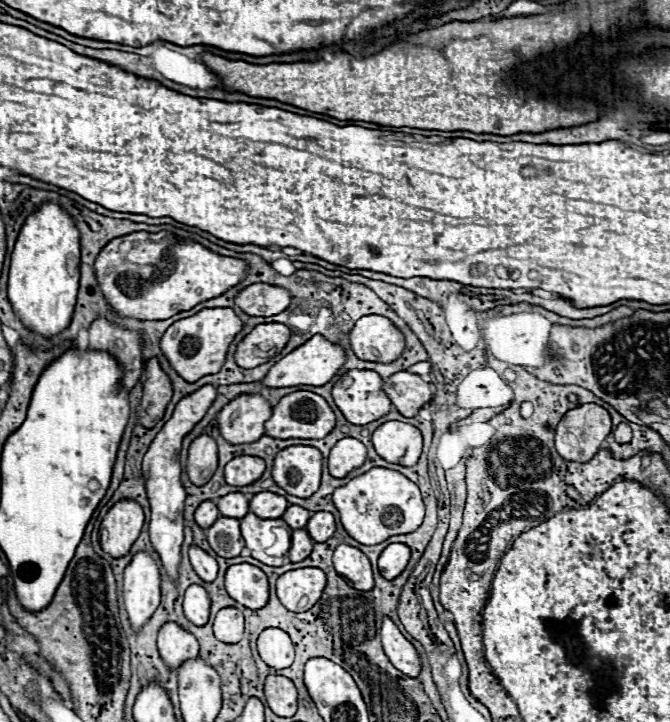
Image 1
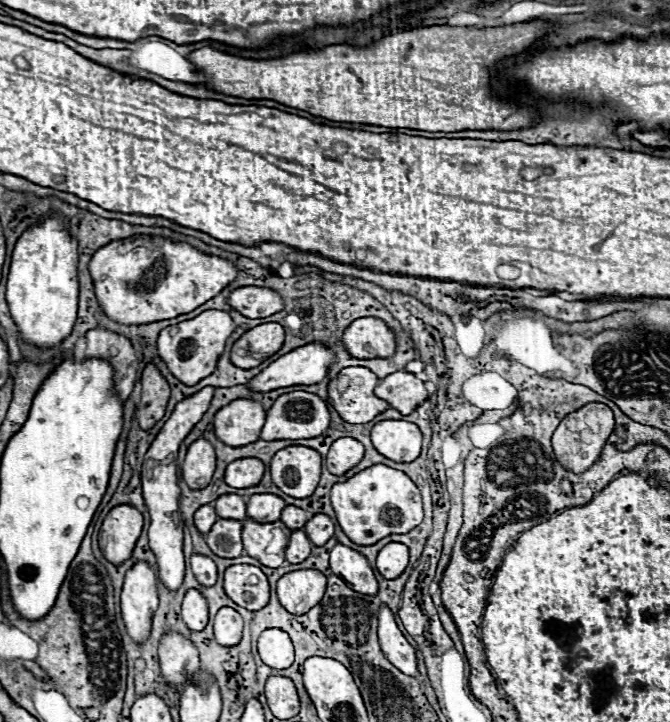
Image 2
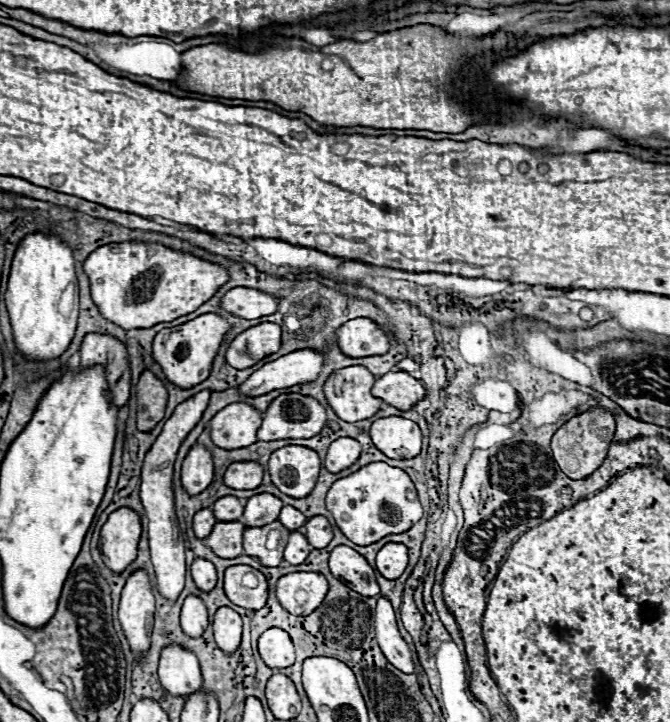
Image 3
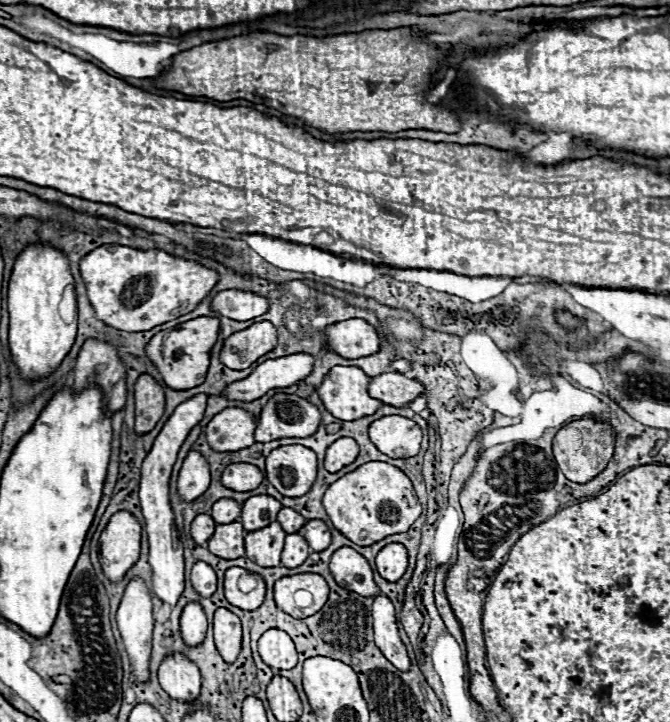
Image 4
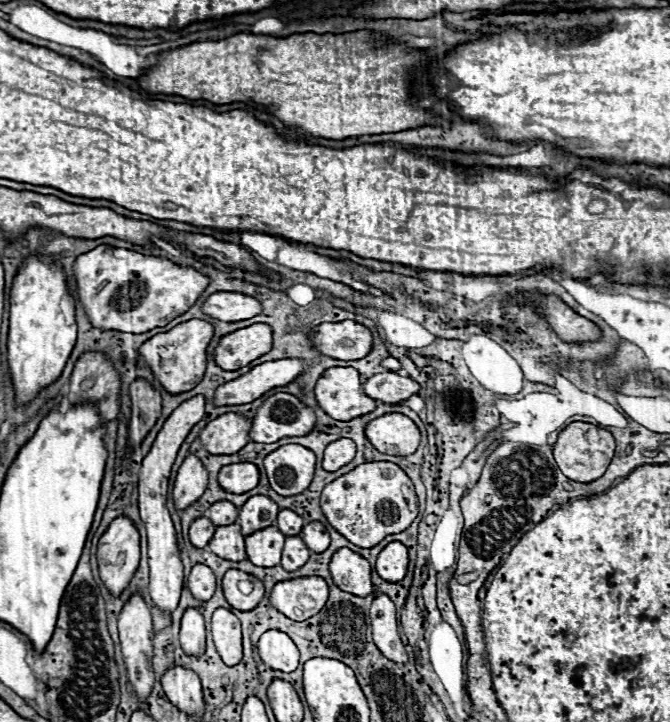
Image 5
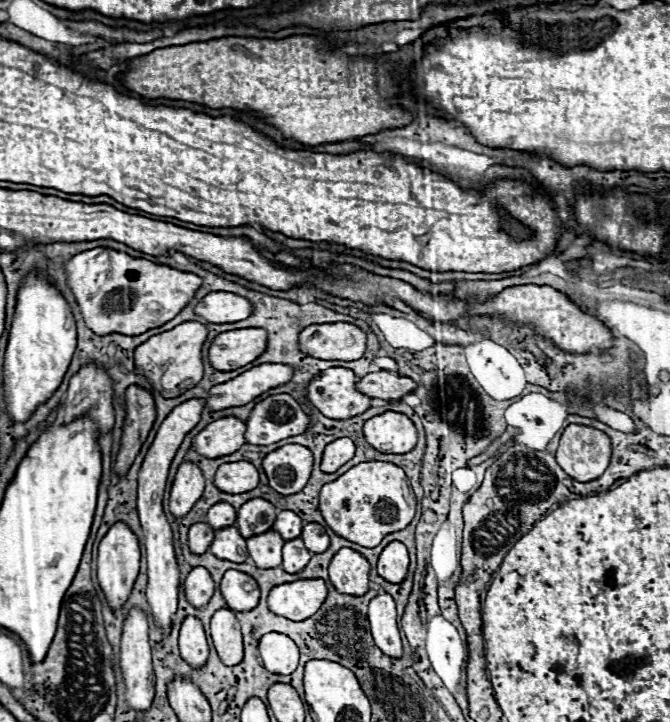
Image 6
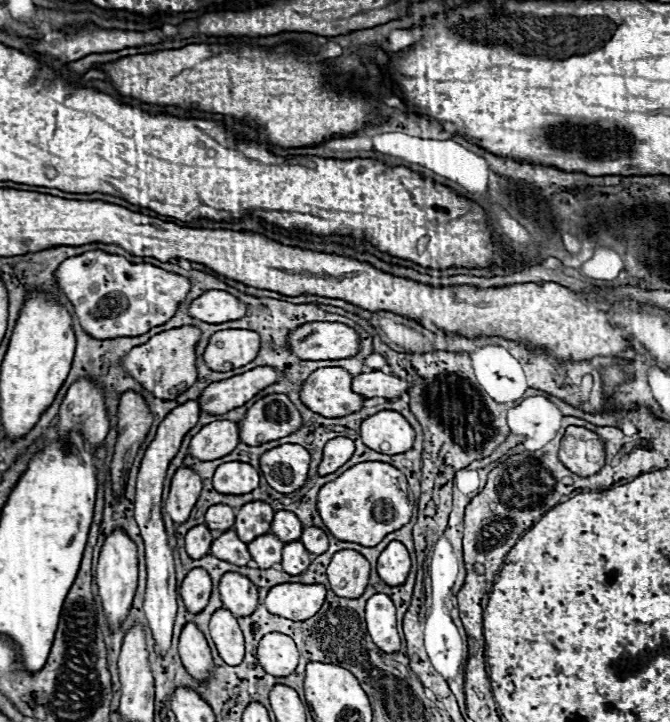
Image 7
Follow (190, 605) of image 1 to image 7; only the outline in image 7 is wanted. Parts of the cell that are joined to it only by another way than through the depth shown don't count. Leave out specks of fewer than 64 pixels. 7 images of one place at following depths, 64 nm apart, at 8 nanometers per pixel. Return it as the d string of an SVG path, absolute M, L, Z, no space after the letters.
M188 622L182 628L178 652L180 652L184 668L188 670L188 674L194 680L200 680L200 684L204 684L204 680L212 678L214 660L210 654L210 646L208 646L204 634L196 628L196 624Z

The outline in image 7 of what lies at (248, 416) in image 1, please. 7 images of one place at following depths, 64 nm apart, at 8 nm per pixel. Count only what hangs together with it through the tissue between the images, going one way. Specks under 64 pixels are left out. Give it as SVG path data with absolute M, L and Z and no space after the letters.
M220 420L206 424L196 436L192 436L188 456L196 460L218 460L230 454L238 446L238 424Z

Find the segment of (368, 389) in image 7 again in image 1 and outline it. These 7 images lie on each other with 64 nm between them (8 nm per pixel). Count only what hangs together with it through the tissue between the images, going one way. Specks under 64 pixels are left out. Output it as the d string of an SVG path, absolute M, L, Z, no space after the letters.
M406 370L396 372L384 380L382 390L402 416L416 416L418 410L432 400L428 382L424 382L418 374L410 374Z

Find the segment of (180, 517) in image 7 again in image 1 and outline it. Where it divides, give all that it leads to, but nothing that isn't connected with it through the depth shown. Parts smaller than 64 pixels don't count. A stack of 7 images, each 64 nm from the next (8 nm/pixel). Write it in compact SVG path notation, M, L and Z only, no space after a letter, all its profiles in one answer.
M202 434L198 436L192 444L190 444L190 450L188 450L188 462L186 462L186 472L188 472L188 478L194 486L204 486L214 470L218 466L218 448L216 448L216 442Z

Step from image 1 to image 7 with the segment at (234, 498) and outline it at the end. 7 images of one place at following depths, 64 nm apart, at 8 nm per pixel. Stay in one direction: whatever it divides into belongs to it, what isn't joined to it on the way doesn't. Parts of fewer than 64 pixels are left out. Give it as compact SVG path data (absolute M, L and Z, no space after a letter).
M216 504L206 512L206 526L214 532L226 532L234 526L234 510L224 504Z

